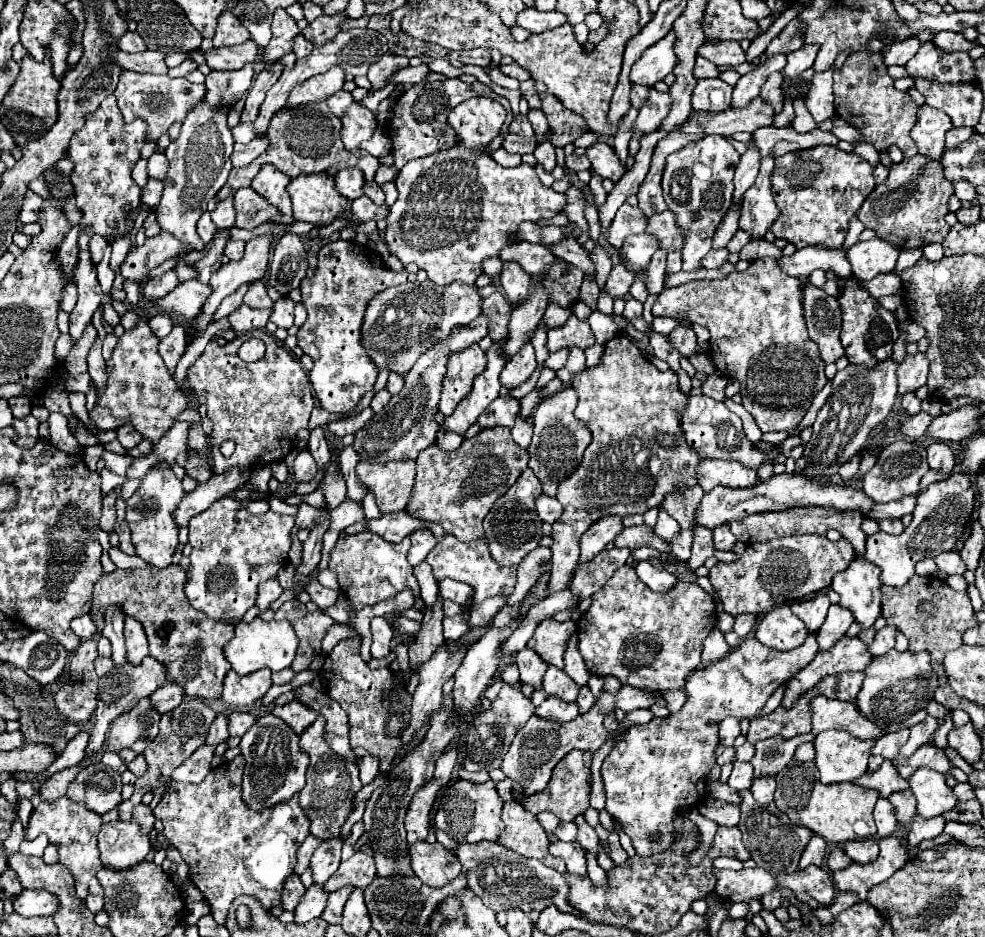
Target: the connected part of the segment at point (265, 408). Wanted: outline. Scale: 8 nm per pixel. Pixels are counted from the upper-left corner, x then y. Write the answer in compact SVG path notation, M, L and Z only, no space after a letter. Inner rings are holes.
M261 329L249 331L225 345L217 345L213 351L201 353L201 357L187 369L187 383L191 389L191 395L197 405L205 405L207 417L213 423L213 431L209 435L209 445L211 445L211 457L213 457L213 471L215 473L225 473L229 467L261 467L261 465L271 465L273 461L283 461L289 451L295 447L297 441L297 431L309 427L309 415L315 405L313 401L313 391L311 383L307 379L305 369L301 363L271 335L267 335ZM259 337L265 345L265 357L255 361L255 363L245 363L239 355L237 349L241 347L243 341ZM225 439L233 439L237 443L235 453L231 457L223 457L219 453L219 445Z

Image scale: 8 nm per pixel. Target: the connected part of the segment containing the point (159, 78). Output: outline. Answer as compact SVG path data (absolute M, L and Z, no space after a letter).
M123 71L121 79L117 83L117 89L113 91L117 105L121 109L123 119L135 121L141 117L147 123L147 139L157 141L175 121L183 121L185 115L205 99L205 85L191 83L185 77L169 77L169 75L151 75L151 73L135 73L135 71Z

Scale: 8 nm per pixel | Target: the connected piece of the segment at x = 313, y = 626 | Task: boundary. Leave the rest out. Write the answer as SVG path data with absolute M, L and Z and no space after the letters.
M297 599L283 603L275 611L275 619L287 619L287 621L291 621L293 627L295 627L295 633L299 637L297 657L291 663L291 669L295 673L305 671L309 667L309 663L313 661L313 657L317 653L321 653L323 637L327 635L329 627L335 623L329 615L325 615L321 611L309 613L307 607L303 603L299 603Z

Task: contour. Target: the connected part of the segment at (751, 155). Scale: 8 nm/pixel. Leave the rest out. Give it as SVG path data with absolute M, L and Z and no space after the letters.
M749 143L749 151L745 155L741 155L741 163L735 169L733 203L741 203L745 191L755 183L757 173L759 173L759 161L761 161L759 151L753 147L753 143Z

